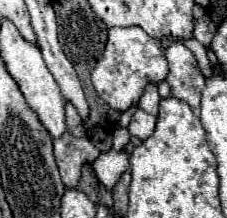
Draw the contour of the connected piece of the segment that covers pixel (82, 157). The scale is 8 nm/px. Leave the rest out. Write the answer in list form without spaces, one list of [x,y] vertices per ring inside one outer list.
[[[65,132],[59,140],[55,140],[53,146],[55,146],[55,160],[59,166],[63,184],[67,188],[77,188],[81,180],[83,164],[93,162],[99,156],[99,150],[91,144],[87,136],[75,138],[69,132]]]

